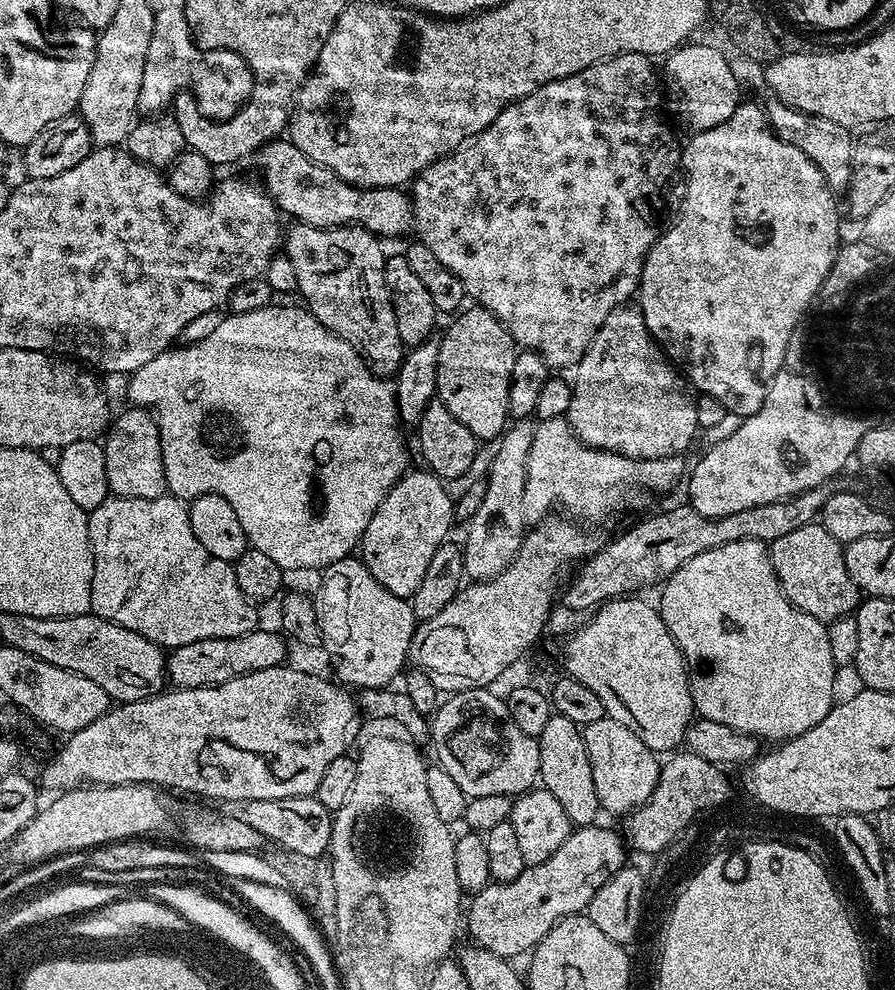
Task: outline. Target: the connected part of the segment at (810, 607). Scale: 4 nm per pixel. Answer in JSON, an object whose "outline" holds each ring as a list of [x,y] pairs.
{"outline":[[[813,522],[798,526],[798,530],[771,541],[770,551],[774,574],[795,608],[825,622],[855,613],[862,593],[850,578],[850,570],[846,570],[840,541],[832,537],[823,524]]]}

